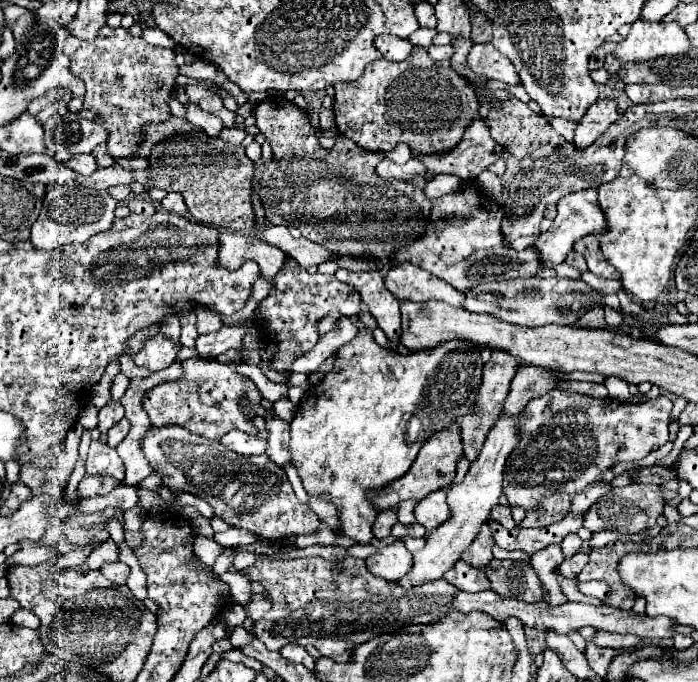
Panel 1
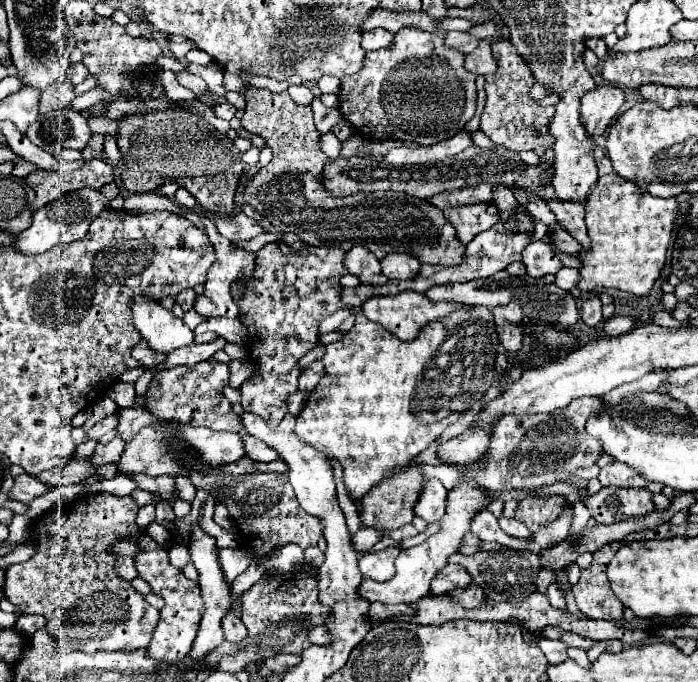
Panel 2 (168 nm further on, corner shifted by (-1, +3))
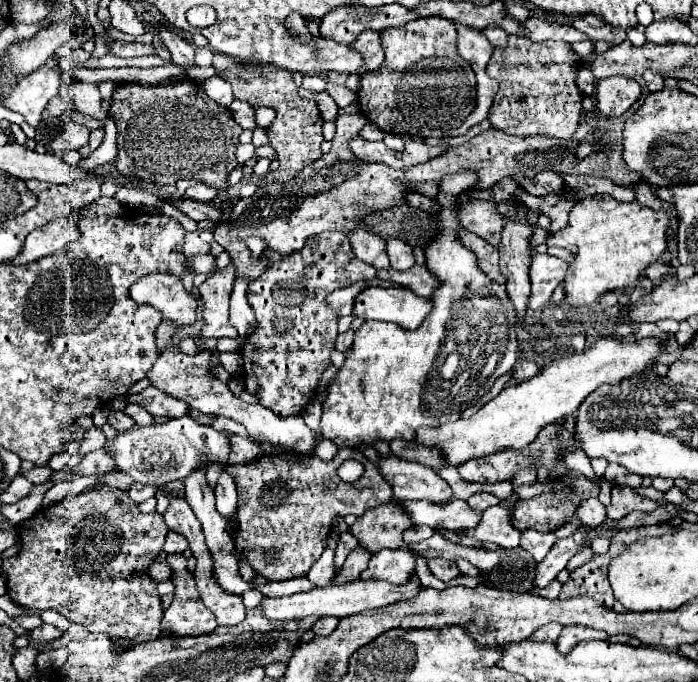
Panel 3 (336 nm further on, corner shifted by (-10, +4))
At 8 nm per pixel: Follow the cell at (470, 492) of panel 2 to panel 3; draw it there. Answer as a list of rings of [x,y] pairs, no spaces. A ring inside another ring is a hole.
[[[416,574],[410,576],[410,580],[406,584],[402,584],[402,586],[394,586],[394,584],[388,584],[388,582],[382,582],[382,580],[356,578],[356,580],[346,582],[346,584],[332,584],[332,586],[326,586],[326,588],[312,588],[308,592],[284,596],[284,598],[264,598],[262,608],[264,608],[266,618],[276,618],[276,620],[304,618],[304,616],[310,616],[310,614],[320,614],[320,616],[332,614],[332,616],[344,618],[344,616],[358,614],[358,612],[364,612],[364,610],[376,610],[376,608],[382,608],[382,606],[390,606],[392,602],[412,600],[420,592],[420,588],[422,588],[422,584],[420,584],[420,578]]]

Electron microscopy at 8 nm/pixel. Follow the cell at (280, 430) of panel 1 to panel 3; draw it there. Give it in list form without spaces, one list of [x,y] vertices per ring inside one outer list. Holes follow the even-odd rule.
[[[322,232],[310,236],[302,250],[290,254],[264,250],[260,258],[266,264],[270,262],[270,266],[254,282],[248,282],[246,296],[256,314],[256,328],[242,346],[244,374],[248,374],[246,390],[250,394],[256,394],[260,404],[268,406],[276,416],[294,416],[300,414],[310,402],[322,372],[330,366],[330,350],[334,348],[334,340],[338,336],[338,314],[328,306],[326,296],[338,288],[354,284],[356,280],[376,278],[376,270],[354,256],[350,240],[344,232]]]

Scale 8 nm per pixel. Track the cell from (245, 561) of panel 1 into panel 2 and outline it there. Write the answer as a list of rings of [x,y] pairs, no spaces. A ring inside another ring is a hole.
[[[221,549],[221,565],[227,575],[227,581],[233,583],[233,579],[249,567],[249,559],[241,549]]]

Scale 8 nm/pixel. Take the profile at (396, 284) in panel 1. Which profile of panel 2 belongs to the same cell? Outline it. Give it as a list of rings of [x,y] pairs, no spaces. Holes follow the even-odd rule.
[[[389,253],[385,255],[385,259],[381,261],[383,273],[389,279],[411,279],[417,275],[419,271],[419,261],[411,255],[401,255],[401,253]]]

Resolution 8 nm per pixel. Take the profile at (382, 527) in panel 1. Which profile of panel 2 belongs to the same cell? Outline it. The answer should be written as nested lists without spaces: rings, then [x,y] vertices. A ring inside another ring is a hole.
[[[361,527],[351,539],[353,539],[353,547],[355,547],[355,551],[359,551],[359,553],[367,553],[367,551],[381,539],[381,533],[375,531],[375,529],[365,529],[365,527]]]

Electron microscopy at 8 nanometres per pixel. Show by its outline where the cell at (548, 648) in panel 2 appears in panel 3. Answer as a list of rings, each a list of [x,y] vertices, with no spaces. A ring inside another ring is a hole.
[[[566,626],[560,632],[560,638],[556,640],[558,652],[568,654],[582,640],[608,640],[608,634],[602,634],[600,630],[590,630],[590,628],[584,628],[584,626]]]

